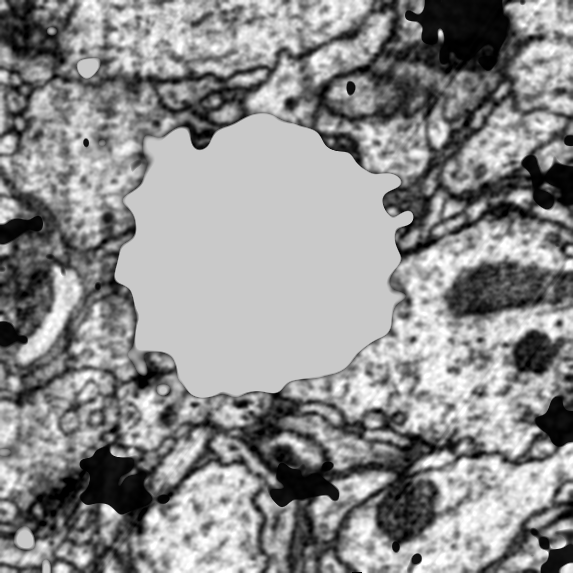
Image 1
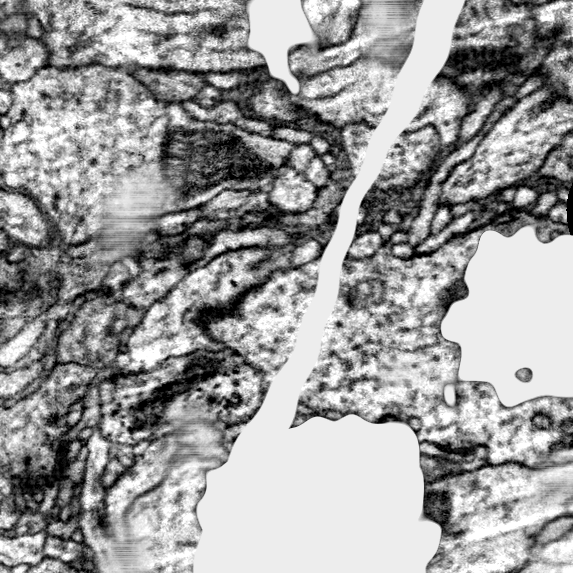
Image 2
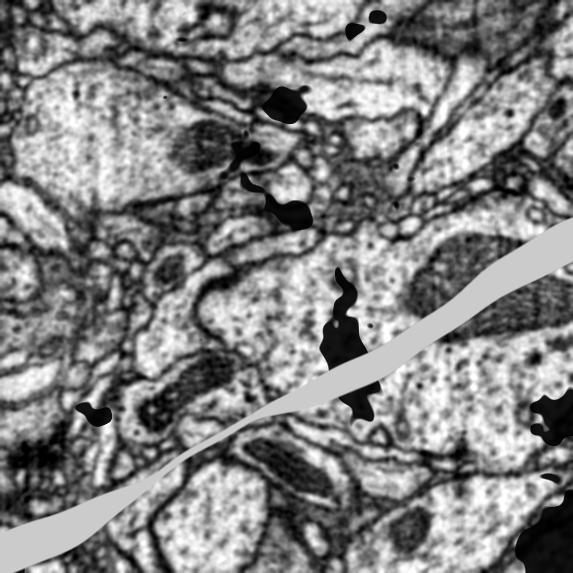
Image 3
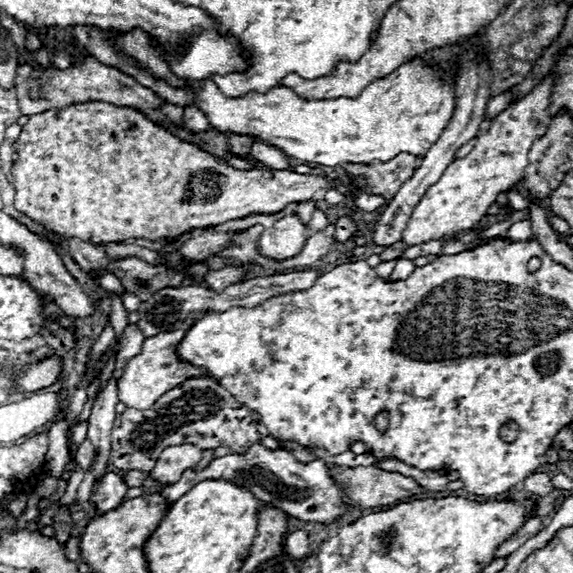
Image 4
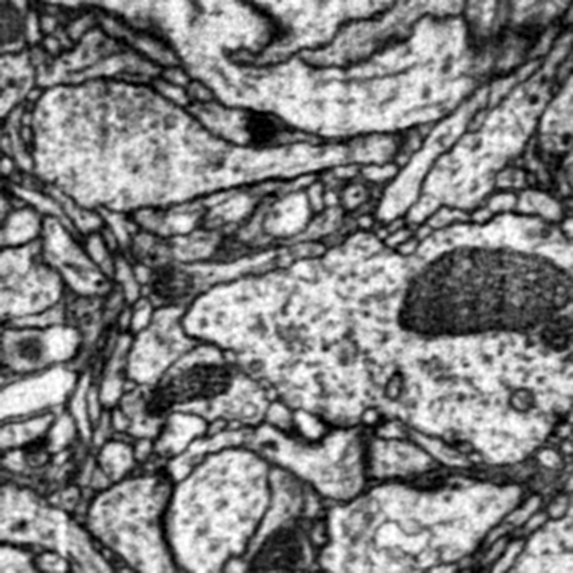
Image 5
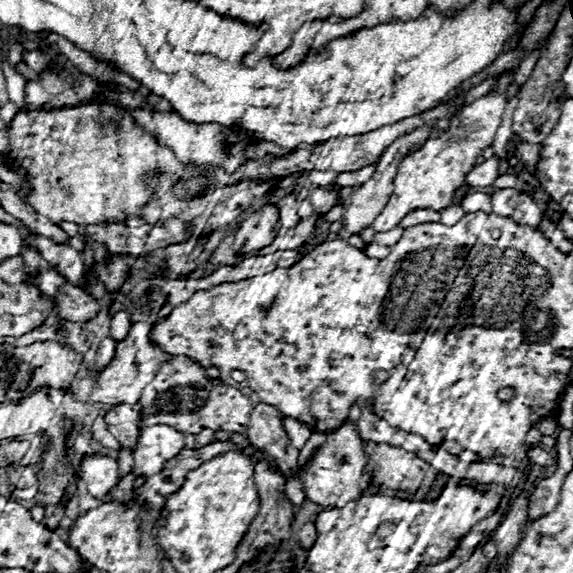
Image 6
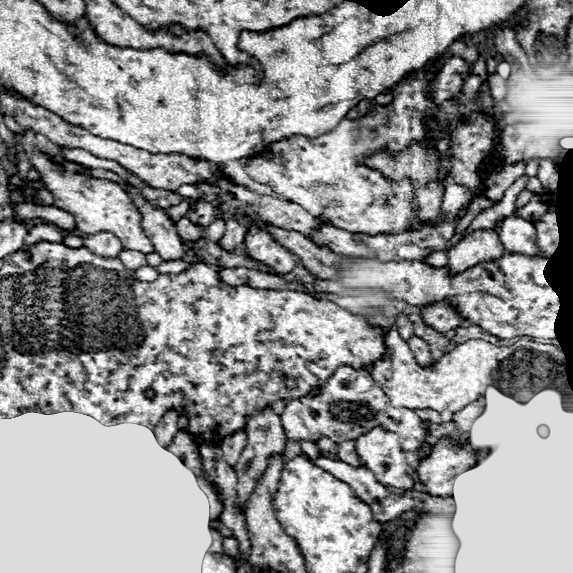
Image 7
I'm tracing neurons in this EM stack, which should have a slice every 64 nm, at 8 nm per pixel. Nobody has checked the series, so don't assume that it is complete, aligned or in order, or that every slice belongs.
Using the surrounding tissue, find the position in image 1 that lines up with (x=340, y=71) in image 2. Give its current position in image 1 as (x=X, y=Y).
(x=349, y=74)

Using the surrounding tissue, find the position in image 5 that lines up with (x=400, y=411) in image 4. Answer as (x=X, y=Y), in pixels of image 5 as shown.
(x=411, y=383)

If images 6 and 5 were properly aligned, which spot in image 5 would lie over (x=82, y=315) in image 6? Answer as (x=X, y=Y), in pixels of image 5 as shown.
(x=103, y=296)

